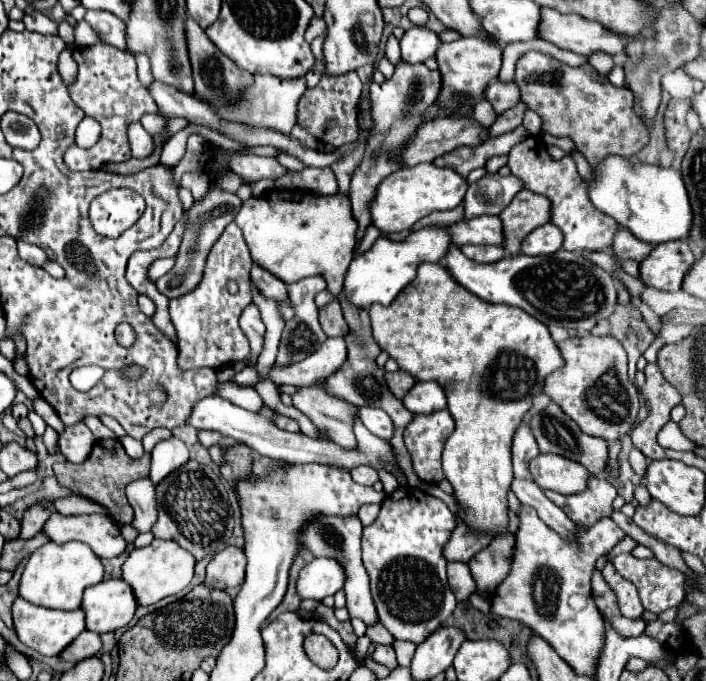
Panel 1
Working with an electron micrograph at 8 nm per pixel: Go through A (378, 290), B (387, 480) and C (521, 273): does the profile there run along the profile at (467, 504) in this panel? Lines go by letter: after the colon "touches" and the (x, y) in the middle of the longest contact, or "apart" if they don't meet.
A: touches (403, 288)
B: apart
C: touches (491, 302)

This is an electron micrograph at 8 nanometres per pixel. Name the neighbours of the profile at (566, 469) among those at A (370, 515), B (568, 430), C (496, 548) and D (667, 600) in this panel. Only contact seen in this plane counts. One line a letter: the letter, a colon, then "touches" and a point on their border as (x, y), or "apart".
A: apart
B: touches (570, 460)
C: apart
D: apart

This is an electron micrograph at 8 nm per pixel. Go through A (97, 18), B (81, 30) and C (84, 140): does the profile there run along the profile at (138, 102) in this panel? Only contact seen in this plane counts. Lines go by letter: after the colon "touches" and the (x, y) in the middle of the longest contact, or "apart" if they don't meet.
A: touches (113, 46)
B: touches (86, 45)
C: touches (100, 132)

